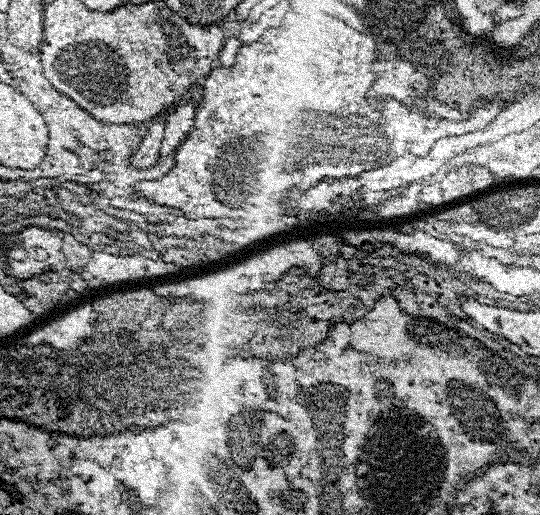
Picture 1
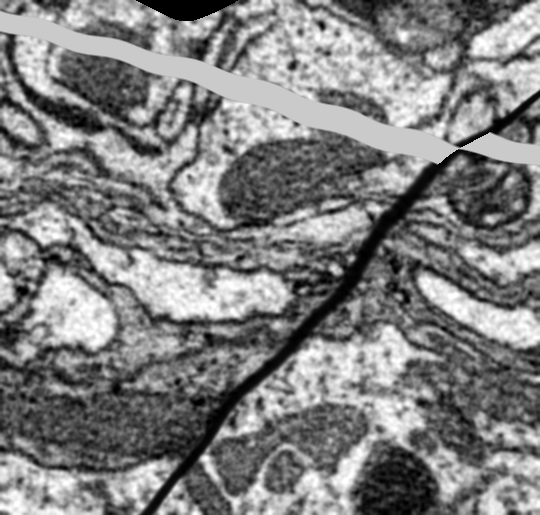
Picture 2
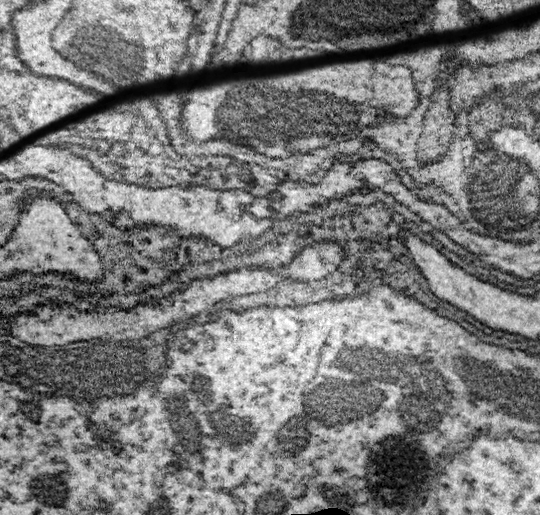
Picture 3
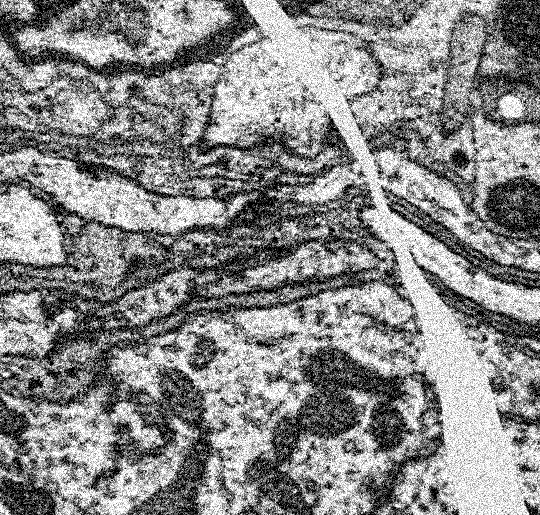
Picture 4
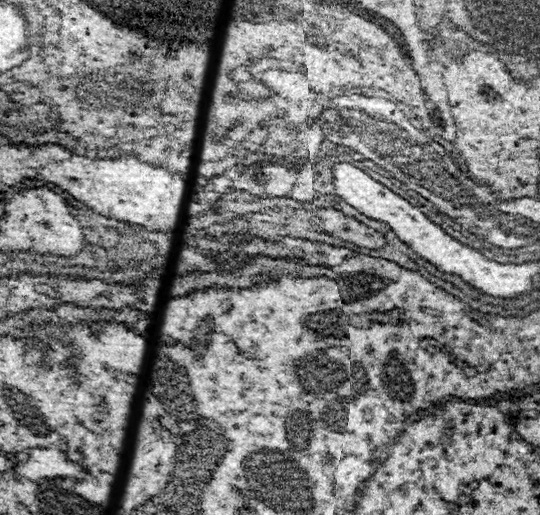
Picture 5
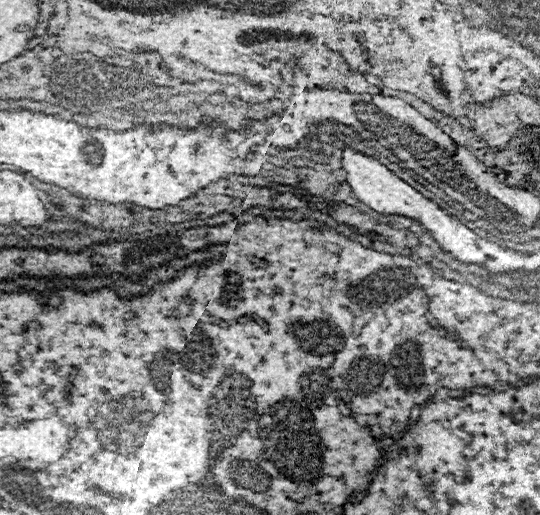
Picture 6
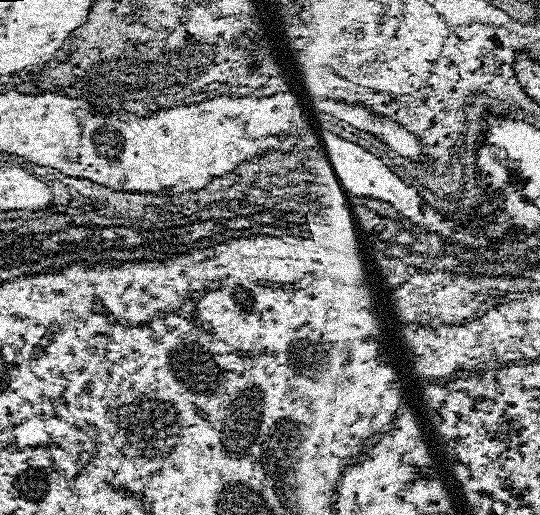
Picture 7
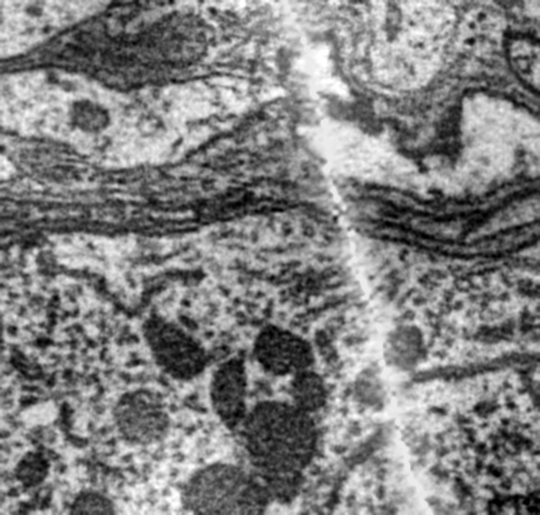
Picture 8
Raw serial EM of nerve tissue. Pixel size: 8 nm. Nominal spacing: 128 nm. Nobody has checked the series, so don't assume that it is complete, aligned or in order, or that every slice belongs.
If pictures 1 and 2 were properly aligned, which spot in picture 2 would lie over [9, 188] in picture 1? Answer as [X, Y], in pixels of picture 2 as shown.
[15, 191]

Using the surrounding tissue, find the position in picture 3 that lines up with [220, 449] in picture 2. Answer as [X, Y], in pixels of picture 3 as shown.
[223, 423]

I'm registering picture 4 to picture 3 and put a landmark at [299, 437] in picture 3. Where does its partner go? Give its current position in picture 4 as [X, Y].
[282, 455]

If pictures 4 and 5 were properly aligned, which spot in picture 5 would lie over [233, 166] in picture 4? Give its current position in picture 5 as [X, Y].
[226, 174]

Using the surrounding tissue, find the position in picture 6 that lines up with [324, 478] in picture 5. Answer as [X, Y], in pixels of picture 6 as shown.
[339, 447]

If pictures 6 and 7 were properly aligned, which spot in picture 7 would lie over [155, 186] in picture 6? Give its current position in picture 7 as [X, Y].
[175, 190]

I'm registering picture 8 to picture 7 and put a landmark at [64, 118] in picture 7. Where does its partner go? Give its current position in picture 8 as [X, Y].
[54, 109]

